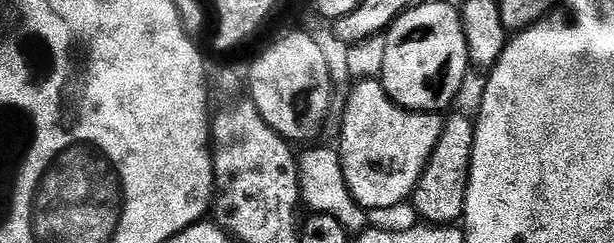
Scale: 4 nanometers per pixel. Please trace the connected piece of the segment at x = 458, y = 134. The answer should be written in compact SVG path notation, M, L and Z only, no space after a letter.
M456 114L447 119L432 159L428 161L428 167L416 186L416 193L410 199L425 223L456 224L463 219L475 139L476 127L471 117L468 119L464 114Z

